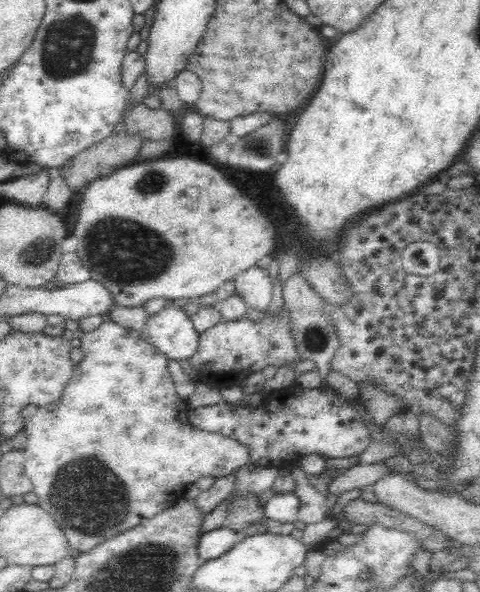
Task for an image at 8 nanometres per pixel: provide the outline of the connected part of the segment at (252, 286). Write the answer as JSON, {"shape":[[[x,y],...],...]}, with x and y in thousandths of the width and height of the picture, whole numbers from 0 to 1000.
{"shape":[[[533,448],[496,461],[483,473],[490,497],[506,503],[517,520],[554,525],[567,500],[577,495],[558,459]]]}

